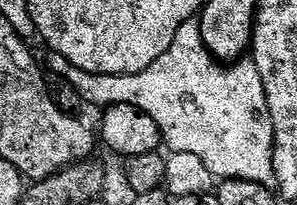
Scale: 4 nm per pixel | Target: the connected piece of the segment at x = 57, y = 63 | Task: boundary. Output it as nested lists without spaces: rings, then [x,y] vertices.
[[[196,18],[188,19],[175,33],[175,41],[171,41],[171,49],[163,53],[143,73],[134,75],[92,75],[80,71],[67,57],[50,54],[49,71],[63,77],[75,85],[82,100],[86,104],[94,103],[98,109],[114,107],[115,105],[135,105],[155,125],[159,125],[159,133],[164,146],[170,152],[195,153],[195,157],[204,159],[207,169],[218,180],[242,179],[252,183],[261,183],[272,188],[275,183],[273,168],[273,126],[271,113],[267,105],[267,93],[263,89],[263,77],[259,77],[259,69],[253,64],[252,58],[242,57],[226,65],[213,58],[213,54],[203,45],[201,25]]]

